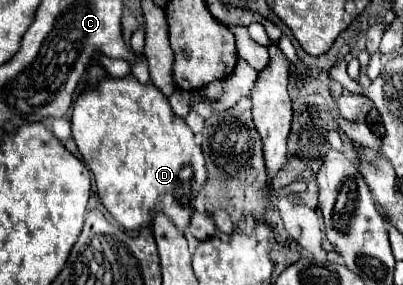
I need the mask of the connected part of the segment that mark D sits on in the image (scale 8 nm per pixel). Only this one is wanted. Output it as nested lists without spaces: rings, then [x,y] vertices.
[[[127,75],[87,85],[73,103],[71,131],[83,161],[95,175],[103,205],[121,227],[149,225],[155,213],[163,211],[181,231],[187,231],[193,199],[207,179],[205,159],[185,119],[173,113],[167,97],[153,83],[141,85]]]

